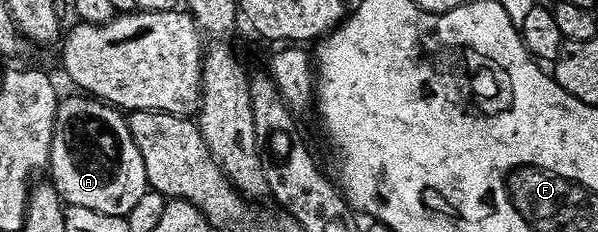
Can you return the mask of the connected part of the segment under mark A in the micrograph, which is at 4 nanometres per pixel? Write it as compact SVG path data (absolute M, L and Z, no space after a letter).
M73 93L77 95L69 95L60 100L57 104L57 116L53 122L53 140L51 141L51 153L49 154L48 174L51 176L53 188L59 192L62 200L70 207L82 207L83 209L95 209L104 215L126 216L129 210L139 202L139 197L143 197L143 193L147 189L147 180L145 177L145 162L139 153L139 149L135 145L135 141L131 137L131 129L129 128L128 118L118 108L96 98L90 97L85 93Z

